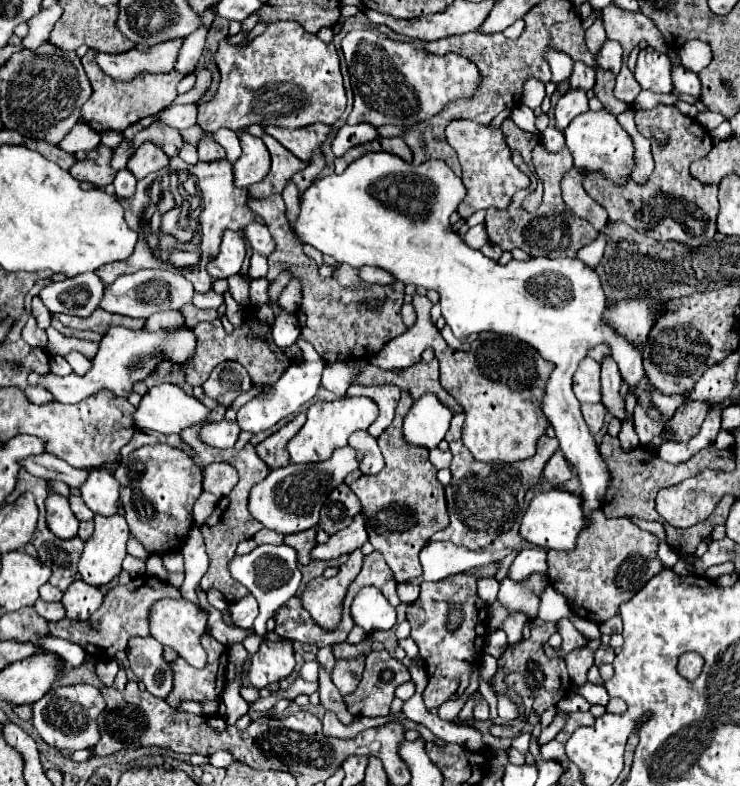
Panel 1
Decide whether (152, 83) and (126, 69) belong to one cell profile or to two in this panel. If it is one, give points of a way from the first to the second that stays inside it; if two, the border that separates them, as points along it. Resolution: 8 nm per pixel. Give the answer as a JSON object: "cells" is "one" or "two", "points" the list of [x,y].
{"cells":"two","points":[[97,53],[96,62],[98,66],[108,76],[119,81],[133,80],[139,73],[164,73],[175,69]]}

